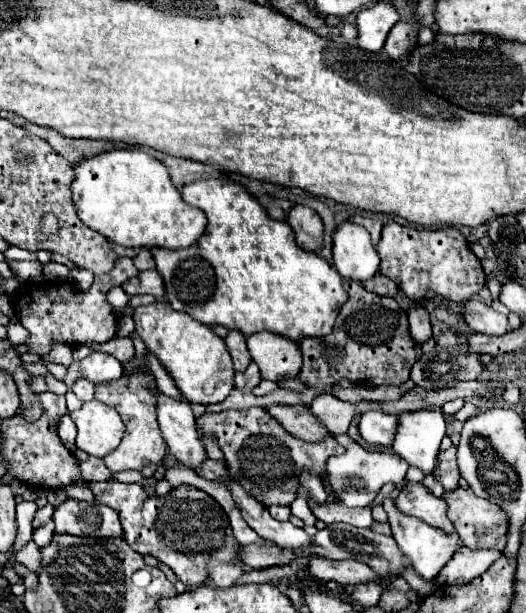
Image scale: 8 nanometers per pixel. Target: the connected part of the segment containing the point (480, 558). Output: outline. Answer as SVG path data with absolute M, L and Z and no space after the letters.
M461 546L447 562L447 572L439 572L439 584L467 584L485 572L503 554L499 550L469 550Z

